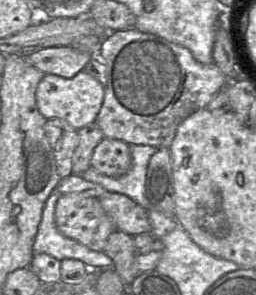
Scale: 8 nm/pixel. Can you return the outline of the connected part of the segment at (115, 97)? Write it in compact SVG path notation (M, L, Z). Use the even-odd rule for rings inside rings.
M135 28L107 33L96 55L107 68L104 99L96 123L104 137L128 144L169 148L180 123L197 110L206 108L214 95L227 85L226 76L215 63L202 64L187 48Z

